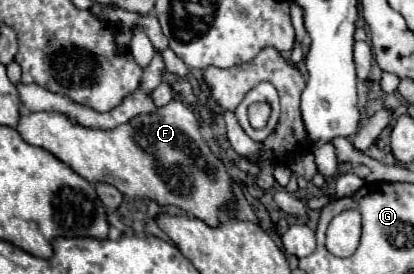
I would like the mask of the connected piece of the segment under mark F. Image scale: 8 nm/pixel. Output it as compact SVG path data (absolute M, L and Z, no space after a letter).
M169 101L153 113L139 115L107 131L83 127L57 111L23 113L17 131L27 143L51 151L89 183L111 183L125 195L177 205L209 225L219 223L219 207L227 199L231 179L223 163L203 141L193 109L183 101Z

